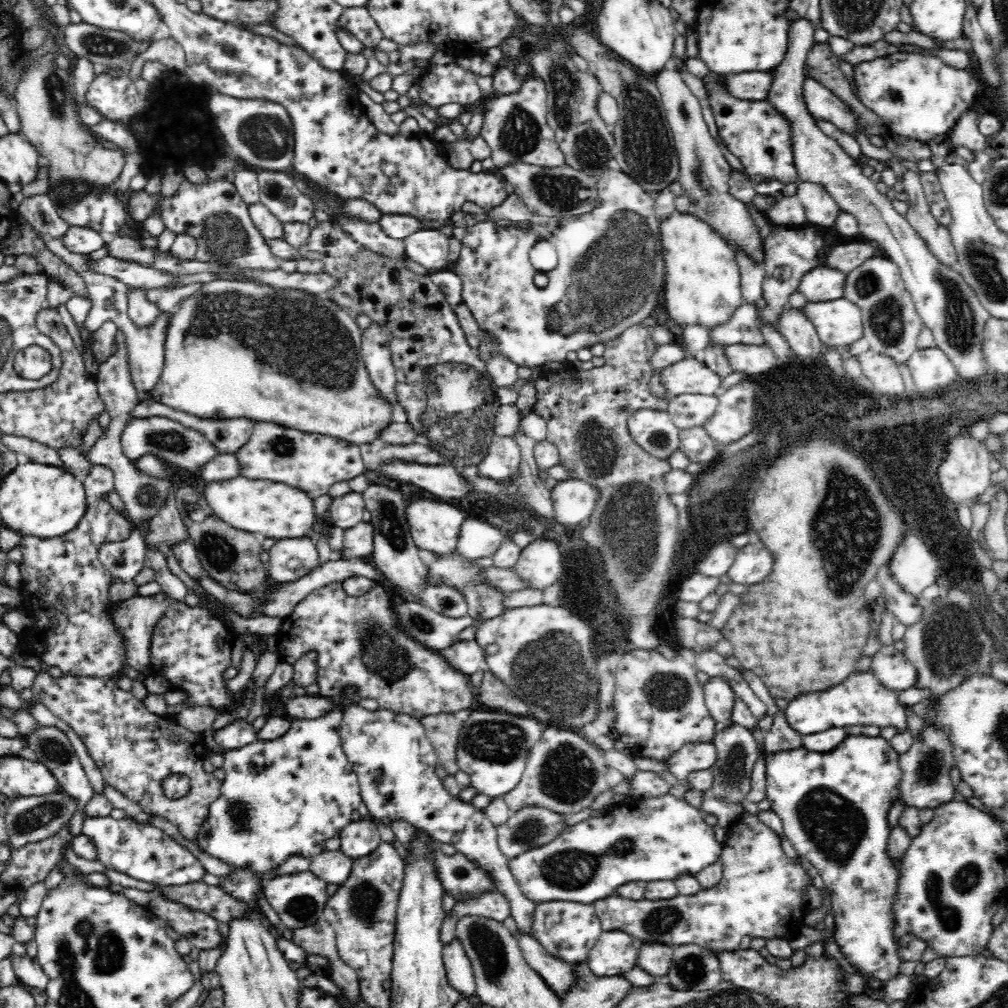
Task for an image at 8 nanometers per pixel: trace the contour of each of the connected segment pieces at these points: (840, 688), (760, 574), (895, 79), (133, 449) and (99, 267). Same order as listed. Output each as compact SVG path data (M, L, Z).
M870 670L868 672L862 672L862 673L854 672L851 675L847 676L847 679L843 682L843 684L838 684L837 686L834 686L829 690L826 690L823 692L800 694L795 700L792 700L789 702L788 708L786 708L786 710L783 710L783 715L786 717L786 720L788 721L790 728L793 728L793 730L795 730L798 734L801 734L801 736L806 736L808 734L816 734L818 732L824 732L825 730L828 730L829 728L832 728L832 727L840 728L840 727L858 726L858 725L863 727L868 724L879 726L880 730L885 726L895 726L897 727L898 732L901 732L902 730L907 728L906 725L908 724L908 722L906 721L906 713L904 713L904 710L907 708L899 704L899 701L897 700L897 695L898 695L898 692L885 688L884 685L880 684L880 682L878 682L878 680L876 680L873 677L873 674L870 673Z
M759 541L747 544L737 550L735 559L728 569L727 575L731 582L756 585L771 573L773 554Z
M901 51L877 57L872 61L854 65L854 78L851 83L856 86L855 95L888 128L888 132L906 136L912 140L928 144L937 136L950 134L961 114L968 110L975 100L976 90L982 80L972 69L952 68L942 60L928 54L902 53Z
M154 416L150 418L132 418L126 423L126 428L120 436L123 453L136 465L136 460L144 454L153 454L164 460L169 460L191 472L199 472L201 466L220 454L217 448L197 430L184 426L181 422Z
M106 255L100 260L87 259L90 271L116 278L126 284L128 288L149 289L158 287L176 287L173 285L173 276L165 271L158 271L136 262Z

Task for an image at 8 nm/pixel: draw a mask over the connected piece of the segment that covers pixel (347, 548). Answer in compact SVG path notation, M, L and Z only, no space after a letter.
M359 522L356 526L345 529L343 549L339 558L362 559L373 551L373 526L370 522Z

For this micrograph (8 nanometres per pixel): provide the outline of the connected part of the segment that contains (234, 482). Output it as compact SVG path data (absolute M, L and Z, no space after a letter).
M238 475L222 482L206 483L205 499L224 522L238 531L256 533L261 538L300 538L309 536L316 524L316 509L308 493L289 484L254 480Z

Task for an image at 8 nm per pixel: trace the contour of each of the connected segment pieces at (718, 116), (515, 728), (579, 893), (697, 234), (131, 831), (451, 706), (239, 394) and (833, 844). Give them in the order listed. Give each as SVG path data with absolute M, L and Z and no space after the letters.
M710 71L704 76L703 83L706 86L719 136L724 140L732 155L736 156L745 167L746 174L758 183L774 178L784 184L798 182L788 120L767 99L738 100L734 98L725 90L722 74Z
M500 710L471 711L457 738L456 765L470 776L471 786L478 794L502 798L520 782L529 751L540 740L544 728L546 724L540 724L530 716Z
M674 795L628 797L573 826L566 827L554 840L538 848L528 849L509 859L509 869L521 892L529 900L548 903L554 900L590 904L617 894L616 888L643 880L676 880L680 876L696 876L706 866L721 858L723 844L716 841L713 826L702 818L701 809Z
M675 211L672 216L660 221L660 234L664 263L664 304L666 312L676 324L714 328L730 322L734 310L742 305L741 275L734 249L706 222L692 214L682 215Z
M86 817L81 826L84 836L95 844L97 860L106 869L114 869L136 880L143 880L161 886L190 884L202 880L207 870L200 864L198 857L180 845L162 829L148 823L142 824L129 817L120 820L107 817Z
M341 582L330 583L313 590L296 604L294 612L283 619L282 627L276 632L276 642L280 648L280 662L294 665L308 652L316 651L316 668L320 687L319 696L342 696L351 687L358 689L358 701L370 698L376 700L380 709L404 713L417 719L430 714L458 712L470 708L475 700L475 690L470 678L455 668L438 652L424 647L404 633L400 627L398 614L394 610L391 596L380 585L372 587L360 596L346 594Z
M214 280L201 286L195 294L184 299L169 318L166 338L164 341L164 366L158 384L152 389L152 400L168 406L173 410L190 414L200 419L236 419L246 418L253 422L272 422L302 432L328 435L344 439L352 444L368 443L378 438L378 433L388 426L393 408L386 402L370 380L364 361L361 359L362 329L340 305L334 303L328 295L317 296L302 289L276 288L268 284L240 280Z
M866 735L847 736L841 740L833 749L828 749L828 752L806 750L804 747L794 750L780 750L766 754L766 784L767 784L767 799L771 802L772 810L781 818L785 836L792 843L799 856L803 856L818 869L818 873L823 879L826 888L830 890L831 895L831 910L835 919L836 931L834 939L840 947L840 951L850 963L851 970L856 968L857 974L868 978L873 976L879 978L881 982L886 982L892 977L902 976L899 972L901 963L898 956L898 947L894 937L895 929L897 928L896 919L893 916L892 905L899 879L899 864L895 864L887 855L886 845L890 836L890 828L888 827L887 819L888 811L897 800L897 785L902 780L902 771L900 771L899 753L890 745L890 741L880 737L870 737Z

